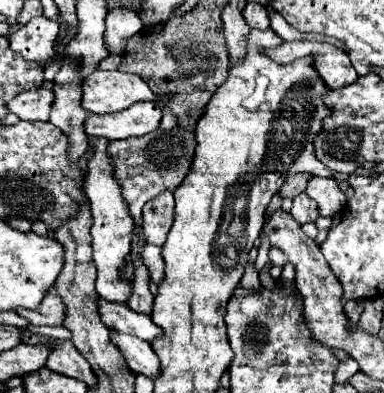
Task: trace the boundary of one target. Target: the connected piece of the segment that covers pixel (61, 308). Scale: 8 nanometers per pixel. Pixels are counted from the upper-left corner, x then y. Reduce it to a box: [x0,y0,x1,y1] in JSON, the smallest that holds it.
[19,291,65,327]

